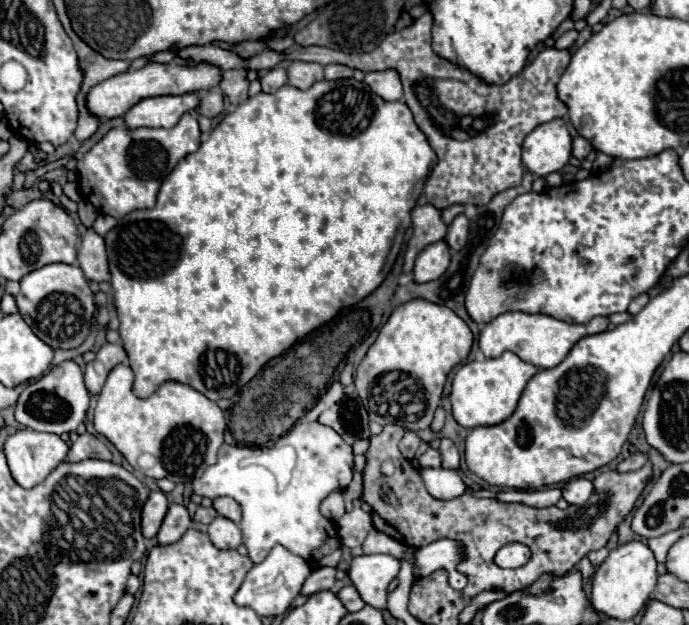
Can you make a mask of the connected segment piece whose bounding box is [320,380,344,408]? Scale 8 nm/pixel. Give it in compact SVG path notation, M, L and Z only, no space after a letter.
M334 380L334 382L328 386L326 394L322 394L322 396L320 396L320 400L324 400L326 408L330 408L330 406L332 406L332 404L336 404L342 396L344 396L344 386L340 384L340 380Z

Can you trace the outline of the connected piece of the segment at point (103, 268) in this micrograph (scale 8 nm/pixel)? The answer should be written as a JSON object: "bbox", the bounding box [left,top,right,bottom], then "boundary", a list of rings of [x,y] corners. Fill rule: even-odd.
{"bbox":[78,228,110,280],"boundary":[[[88,228],[82,236],[82,242],[78,246],[78,266],[82,268],[88,280],[110,280],[104,238],[94,228]]]}

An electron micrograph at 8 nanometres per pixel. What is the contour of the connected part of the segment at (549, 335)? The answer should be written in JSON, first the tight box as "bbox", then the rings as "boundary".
{"bbox":[480,312,608,368],"boundary":[[[504,312],[500,316],[496,316],[492,322],[488,322],[482,330],[480,330],[480,350],[484,352],[486,358],[496,358],[502,352],[510,350],[516,356],[520,356],[522,360],[534,364],[536,368],[554,368],[558,366],[566,354],[570,352],[570,348],[584,336],[590,334],[598,334],[604,332],[608,328],[608,318],[598,316],[592,318],[586,324],[568,324],[562,320],[556,320],[552,316],[546,314],[526,314],[526,312]]]}

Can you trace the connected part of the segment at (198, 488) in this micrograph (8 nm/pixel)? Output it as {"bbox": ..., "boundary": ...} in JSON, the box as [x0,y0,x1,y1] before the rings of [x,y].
{"bbox":[194,421,352,564],"boundary":[[[299,421],[288,434],[275,440],[270,446],[242,446],[242,444],[224,444],[218,452],[218,462],[204,472],[200,480],[194,480],[194,492],[208,498],[230,496],[242,506],[242,536],[244,546],[252,562],[262,562],[276,544],[282,544],[292,554],[304,558],[310,564],[316,564],[320,558],[332,554],[340,548],[336,524],[320,514],[320,502],[334,490],[342,490],[352,480],[352,446],[346,444],[332,428],[322,426],[320,422]]]}

